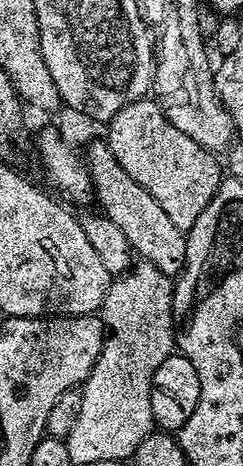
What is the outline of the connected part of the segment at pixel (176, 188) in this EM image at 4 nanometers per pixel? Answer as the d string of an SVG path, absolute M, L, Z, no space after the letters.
M151 99L134 101L117 115L113 115L106 126L105 140L117 163L125 169L161 207L165 207L165 215L177 228L184 231L197 223L197 215L205 211L205 207L213 199L219 189L221 180L221 161L212 150L201 147L185 131L177 131L173 123L164 115L162 107Z

